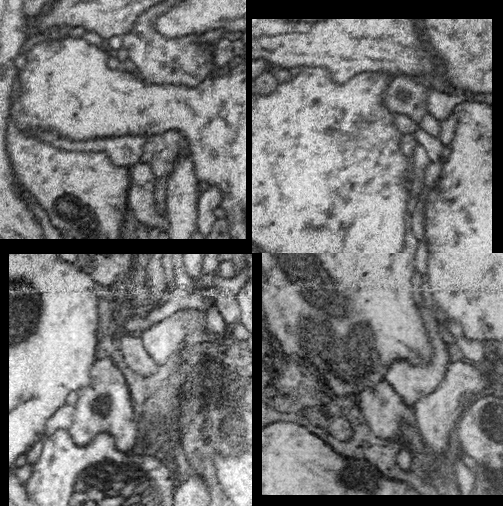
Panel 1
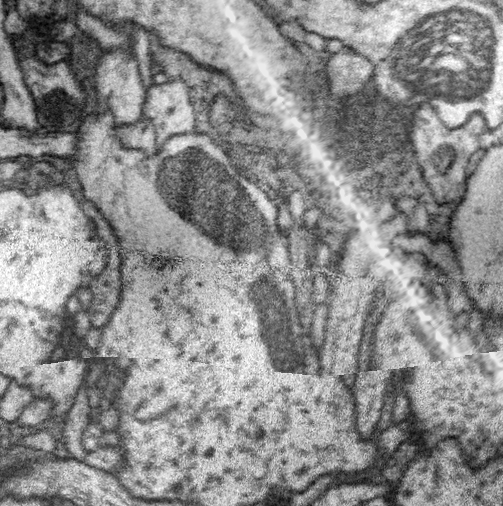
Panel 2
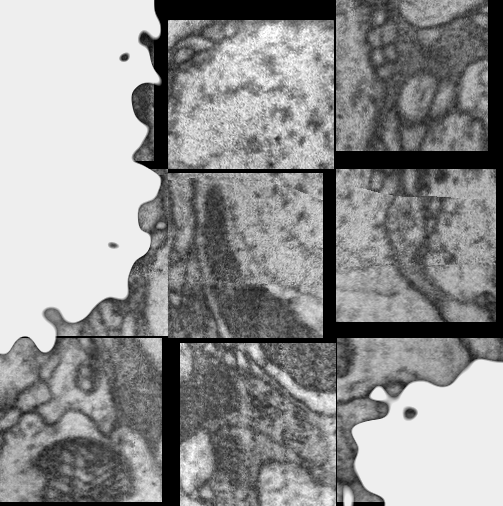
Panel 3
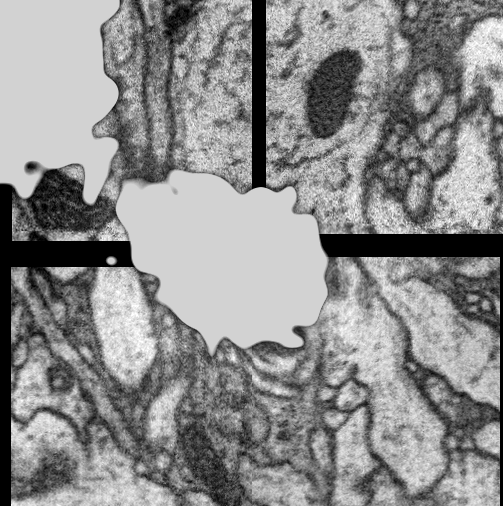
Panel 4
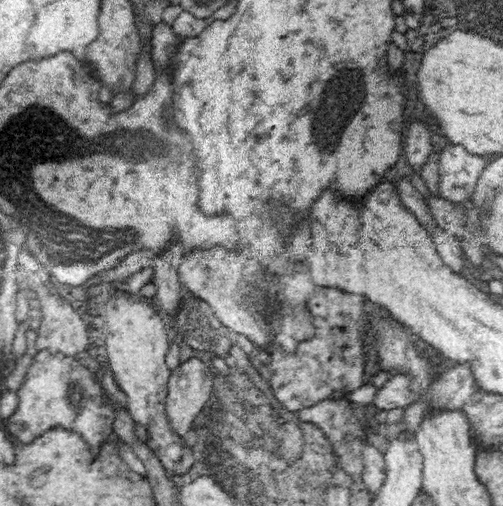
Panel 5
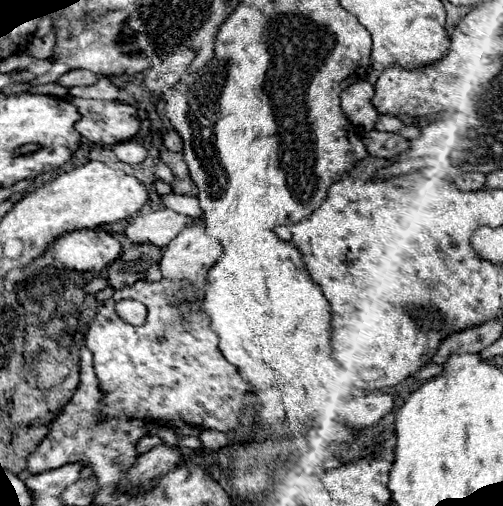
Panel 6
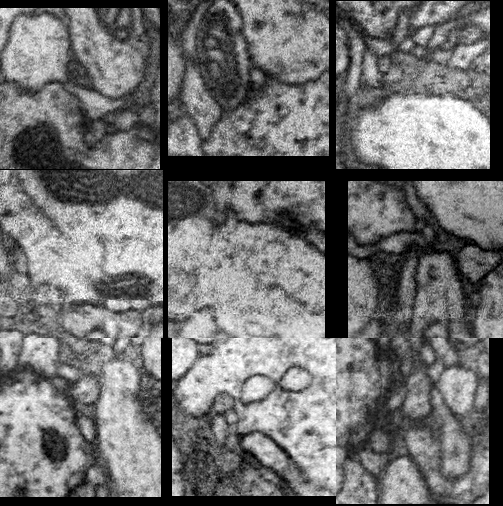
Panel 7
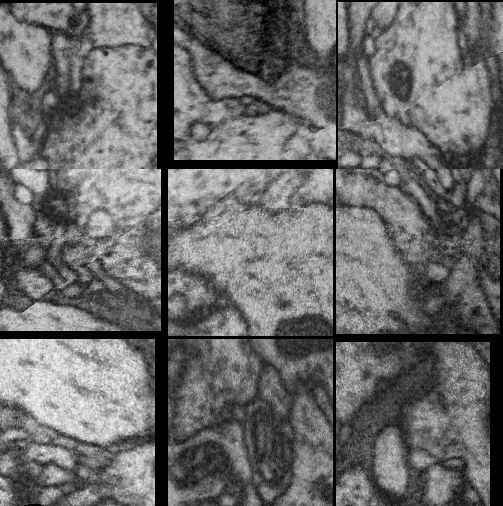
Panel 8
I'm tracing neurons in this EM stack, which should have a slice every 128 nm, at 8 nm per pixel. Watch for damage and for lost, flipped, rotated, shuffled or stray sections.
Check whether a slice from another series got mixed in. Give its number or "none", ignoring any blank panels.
none

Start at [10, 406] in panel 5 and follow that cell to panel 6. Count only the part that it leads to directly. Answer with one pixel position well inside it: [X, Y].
[51, 90]

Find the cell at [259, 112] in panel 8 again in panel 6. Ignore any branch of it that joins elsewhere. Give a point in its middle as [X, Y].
[130, 269]

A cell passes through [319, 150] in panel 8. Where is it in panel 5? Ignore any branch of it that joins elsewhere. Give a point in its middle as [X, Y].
[166, 272]

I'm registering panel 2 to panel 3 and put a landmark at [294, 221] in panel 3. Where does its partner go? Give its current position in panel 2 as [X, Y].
[206, 327]

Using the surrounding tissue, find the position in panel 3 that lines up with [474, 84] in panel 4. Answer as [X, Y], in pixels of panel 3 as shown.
[455, 117]

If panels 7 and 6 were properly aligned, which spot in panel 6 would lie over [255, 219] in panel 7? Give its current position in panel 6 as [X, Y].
[322, 266]

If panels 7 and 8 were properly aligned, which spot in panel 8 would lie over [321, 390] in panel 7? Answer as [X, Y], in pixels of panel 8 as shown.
[139, 152]

